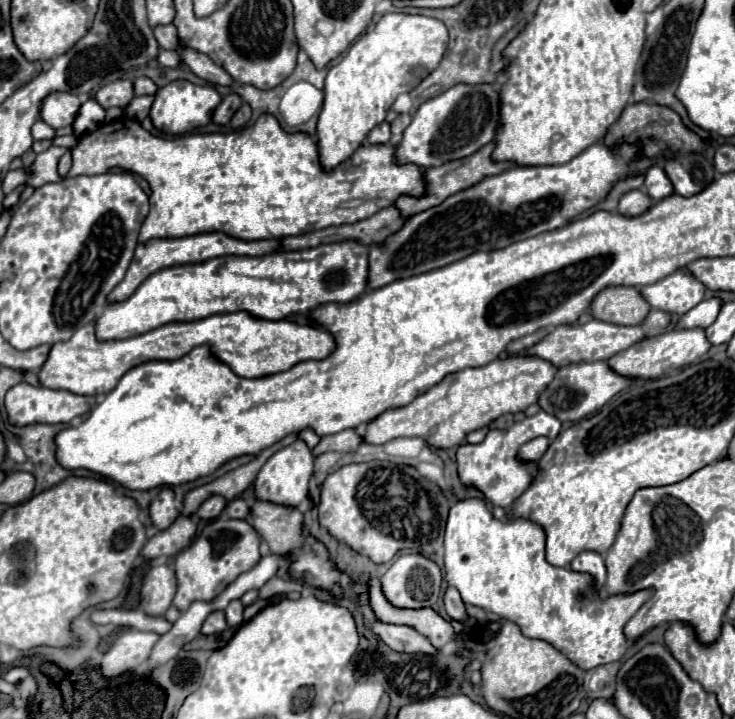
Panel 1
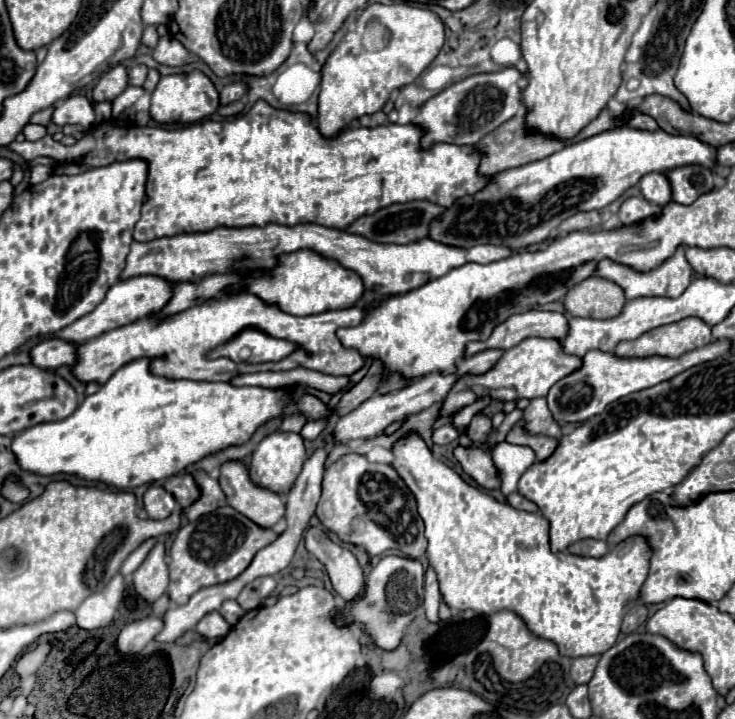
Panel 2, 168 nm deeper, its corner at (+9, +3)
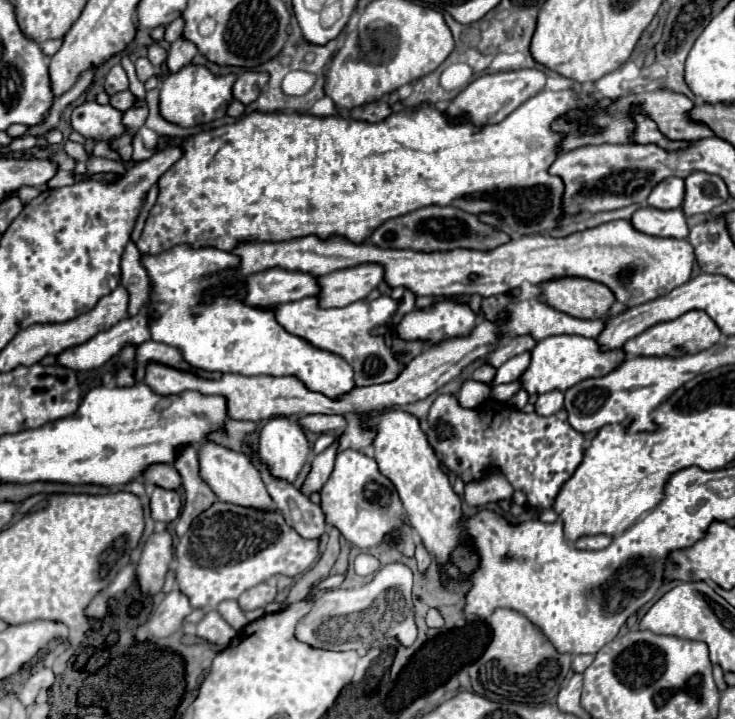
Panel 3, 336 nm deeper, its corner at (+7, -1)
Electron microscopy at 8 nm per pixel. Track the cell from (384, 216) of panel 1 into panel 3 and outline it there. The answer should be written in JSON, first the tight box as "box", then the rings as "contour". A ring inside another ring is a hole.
{"box":[371,206,511,252],"contour":[[[425,206],[421,210],[413,210],[403,214],[401,218],[391,218],[383,222],[373,234],[371,244],[379,248],[401,248],[401,250],[417,250],[417,252],[445,252],[455,248],[471,248],[471,250],[493,250],[511,240],[507,232],[493,230],[491,226],[479,222],[475,214],[457,210],[453,206]]]}

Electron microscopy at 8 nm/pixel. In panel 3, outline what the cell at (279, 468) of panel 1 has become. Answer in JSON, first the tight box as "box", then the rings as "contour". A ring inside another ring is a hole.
{"box":[259,416,311,484],"contour":[[[283,416],[265,422],[259,432],[259,458],[269,466],[273,478],[285,478],[293,484],[309,456],[311,446],[299,424]]]}

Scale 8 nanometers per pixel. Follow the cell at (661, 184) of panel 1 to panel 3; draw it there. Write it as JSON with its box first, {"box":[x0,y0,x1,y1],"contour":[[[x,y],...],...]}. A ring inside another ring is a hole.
{"box":[647,176,685,210],"contour":[[[675,176],[665,178],[665,182],[659,182],[651,190],[647,204],[653,208],[659,208],[659,210],[673,210],[673,208],[681,206],[683,194],[685,194],[685,184],[681,178],[675,178]]]}

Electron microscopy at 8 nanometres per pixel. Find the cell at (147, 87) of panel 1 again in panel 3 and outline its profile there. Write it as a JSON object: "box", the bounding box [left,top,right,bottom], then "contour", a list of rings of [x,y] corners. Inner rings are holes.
{"box":[135,58,155,82],"contour":[[[139,58],[135,62],[135,68],[137,68],[137,78],[141,82],[147,82],[151,76],[155,76],[155,66],[147,58]]]}

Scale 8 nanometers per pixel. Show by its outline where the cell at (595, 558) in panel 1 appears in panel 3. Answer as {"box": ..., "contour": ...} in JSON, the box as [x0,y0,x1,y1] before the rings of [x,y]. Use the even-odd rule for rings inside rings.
{"box":[573,534,613,550],"contour":[[[599,534],[599,536],[583,536],[583,538],[575,540],[573,544],[575,544],[575,548],[579,548],[579,550],[603,550],[605,546],[609,546],[611,540],[613,540],[611,536]]]}

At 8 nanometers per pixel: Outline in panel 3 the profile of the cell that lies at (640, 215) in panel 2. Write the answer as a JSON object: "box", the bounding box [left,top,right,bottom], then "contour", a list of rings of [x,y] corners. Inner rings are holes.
{"box":[631,208,689,238],"contour":[[[639,208],[631,216],[631,224],[635,230],[651,236],[669,236],[669,238],[687,238],[689,228],[683,216],[683,210],[653,210]]]}

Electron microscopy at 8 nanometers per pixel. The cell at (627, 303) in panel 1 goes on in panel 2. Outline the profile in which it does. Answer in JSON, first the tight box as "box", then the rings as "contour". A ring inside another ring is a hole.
{"box":[563,276,625,318],"contour":[[[595,276],[573,286],[563,298],[569,316],[587,318],[613,318],[623,308],[623,302],[625,294],[615,282]]]}

